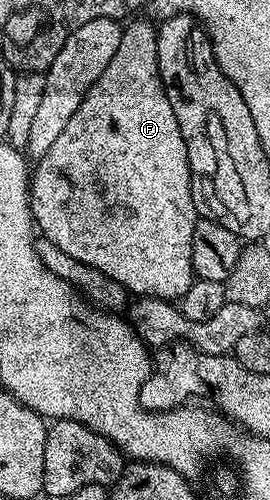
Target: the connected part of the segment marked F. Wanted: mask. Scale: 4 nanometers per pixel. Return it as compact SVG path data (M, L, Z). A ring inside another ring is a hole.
M139 19L126 24L113 61L109 61L77 113L69 117L69 125L61 129L57 141L49 145L49 151L30 172L31 217L38 234L53 241L61 253L101 269L101 273L127 288L132 296L179 301L193 282L191 242L197 200L191 186L187 146L159 76L158 37L154 22Z

